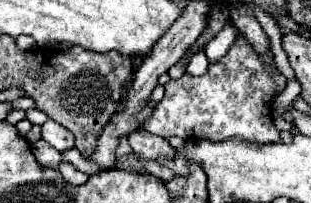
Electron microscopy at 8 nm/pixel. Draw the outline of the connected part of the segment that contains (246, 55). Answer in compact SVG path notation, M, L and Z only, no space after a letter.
M237 38L231 50L215 64L209 64L209 70L205 76L189 76L183 74L179 80L169 80L165 84L165 96L155 106L155 114L151 120L173 120L173 134L183 136L195 136L199 140L211 140L211 142L223 142L229 138L241 138L249 144L273 144L281 142L279 130L273 126L271 118L271 104L267 98L273 98L275 84L271 80L271 74L259 60L259 56L253 52L249 42L245 38Z

